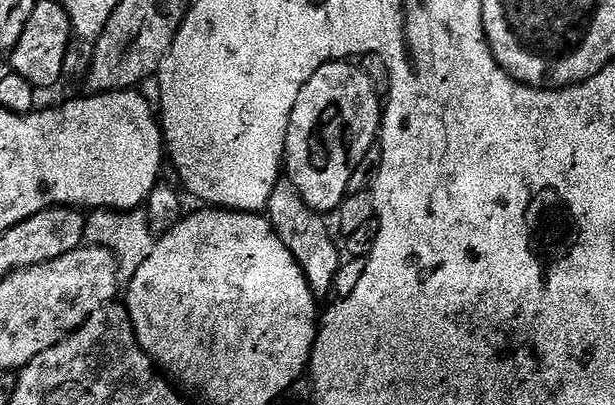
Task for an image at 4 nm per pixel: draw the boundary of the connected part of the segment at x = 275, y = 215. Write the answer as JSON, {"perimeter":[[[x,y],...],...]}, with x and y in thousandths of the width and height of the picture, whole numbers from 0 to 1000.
{"perimeter":[[[457,447],[449,457],[431,521],[441,543],[441,558],[494,659],[514,731],[537,731],[545,706],[545,679],[554,657],[554,637],[551,640],[551,610],[525,543],[530,538],[493,494],[486,469],[472,447]]]}

